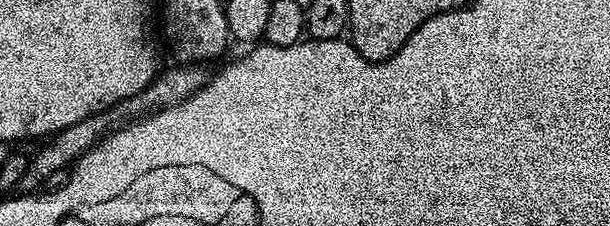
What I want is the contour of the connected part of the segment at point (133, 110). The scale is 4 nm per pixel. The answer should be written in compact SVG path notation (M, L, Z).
M181 64L173 67L165 67L157 75L156 79L152 81L152 84L146 86L146 90L142 90L134 98L124 100L121 104L116 104L113 108L109 108L107 112L99 112L82 122L78 122L74 126L64 128L61 132L57 132L55 136L51 137L45 143L48 145L36 157L33 155L29 159L28 165L26 166L26 174L22 174L18 185L19 191L24 194L32 194L37 190L43 189L46 178L50 178L50 174L54 174L54 170L71 169L72 165L81 156L85 156L99 140L104 139L109 132L121 127L129 118L139 118L161 108L169 108L171 104L182 102L188 96L193 96L199 88L204 87L206 75L204 76L203 70L205 69L201 65Z

